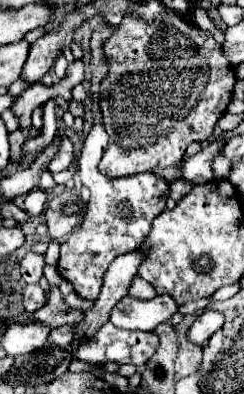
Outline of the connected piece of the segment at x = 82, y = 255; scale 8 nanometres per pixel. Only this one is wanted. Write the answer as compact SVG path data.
M102 22L98 29L94 29L92 39L90 39L90 91L92 91L92 129L84 141L82 155L78 159L80 167L80 179L82 185L90 189L90 201L88 201L88 211L84 215L84 221L76 233L72 233L62 245L60 245L60 261L58 261L58 273L62 279L70 281L74 291L88 301L94 301L102 289L104 283L104 273L110 267L110 263L124 253L130 253L138 249L138 245L146 239L150 233L150 225L154 217L166 207L166 197L168 197L168 183L146 171L140 175L132 177L122 177L122 179L106 179L98 171L98 162L102 158L105 148L108 146L108 138L104 127L102 127L102 113L98 105L98 93L100 93L100 83L108 73L108 59L104 57L104 43L112 37L114 29L106 26Z

